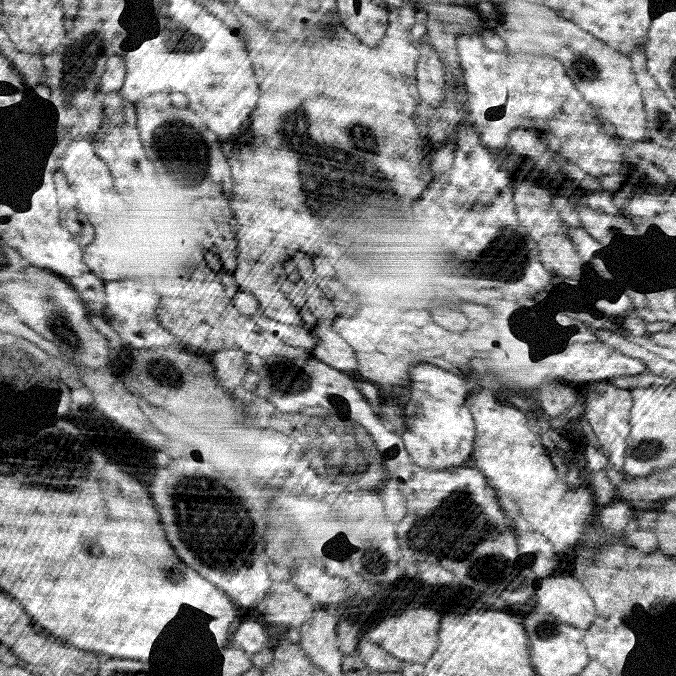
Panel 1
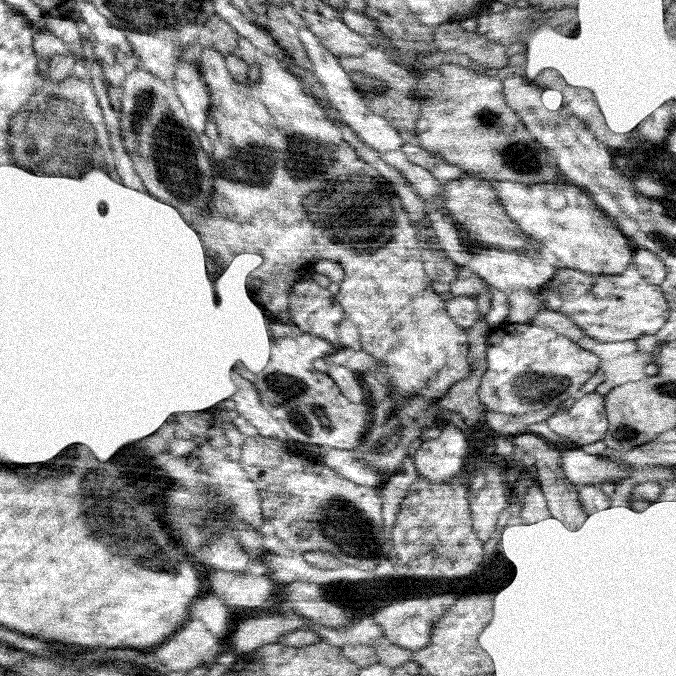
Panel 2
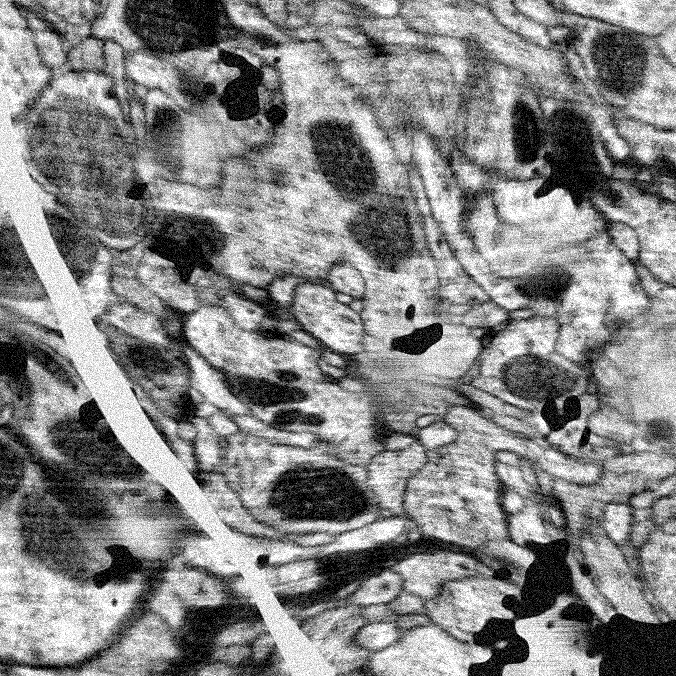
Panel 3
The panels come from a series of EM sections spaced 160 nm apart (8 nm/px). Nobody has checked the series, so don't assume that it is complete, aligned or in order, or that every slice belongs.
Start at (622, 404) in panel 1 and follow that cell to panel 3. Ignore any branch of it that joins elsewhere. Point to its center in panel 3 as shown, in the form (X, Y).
(612, 423)

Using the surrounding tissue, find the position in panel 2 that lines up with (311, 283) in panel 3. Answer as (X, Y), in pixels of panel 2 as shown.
(289, 277)

